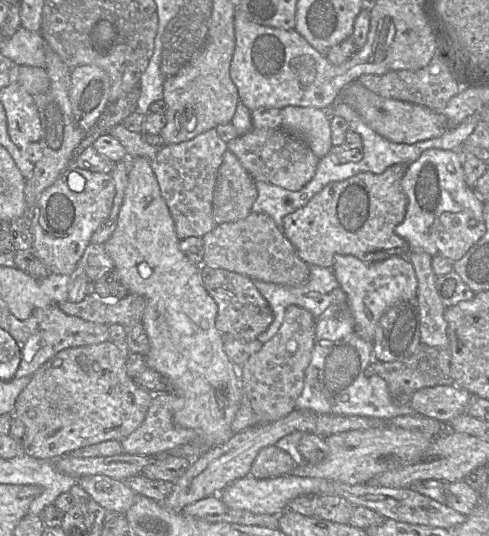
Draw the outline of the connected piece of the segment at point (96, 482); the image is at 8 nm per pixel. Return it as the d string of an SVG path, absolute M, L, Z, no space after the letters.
M105 475L84 476L77 484L107 512L125 514L135 502L136 493L124 481Z

